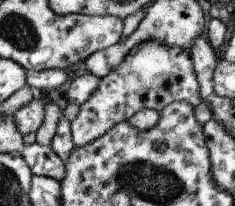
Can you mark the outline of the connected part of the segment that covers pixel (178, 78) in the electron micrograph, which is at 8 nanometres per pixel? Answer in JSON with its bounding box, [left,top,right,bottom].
[70,39,201,147]

